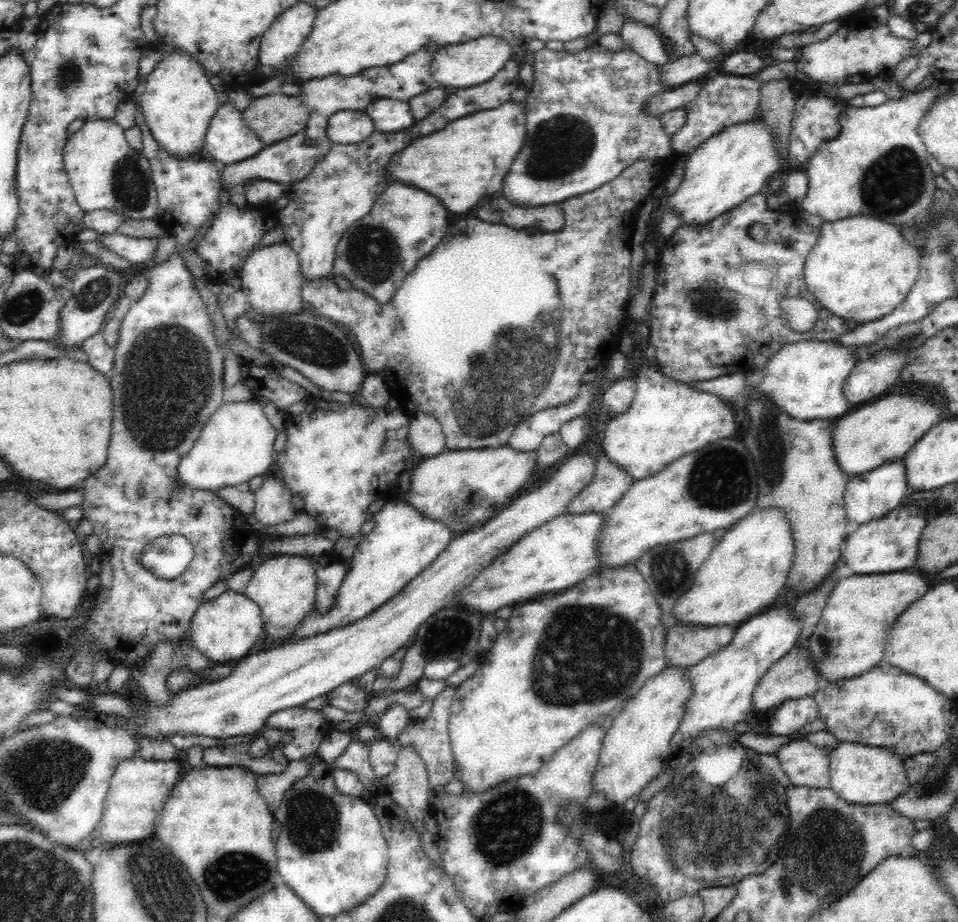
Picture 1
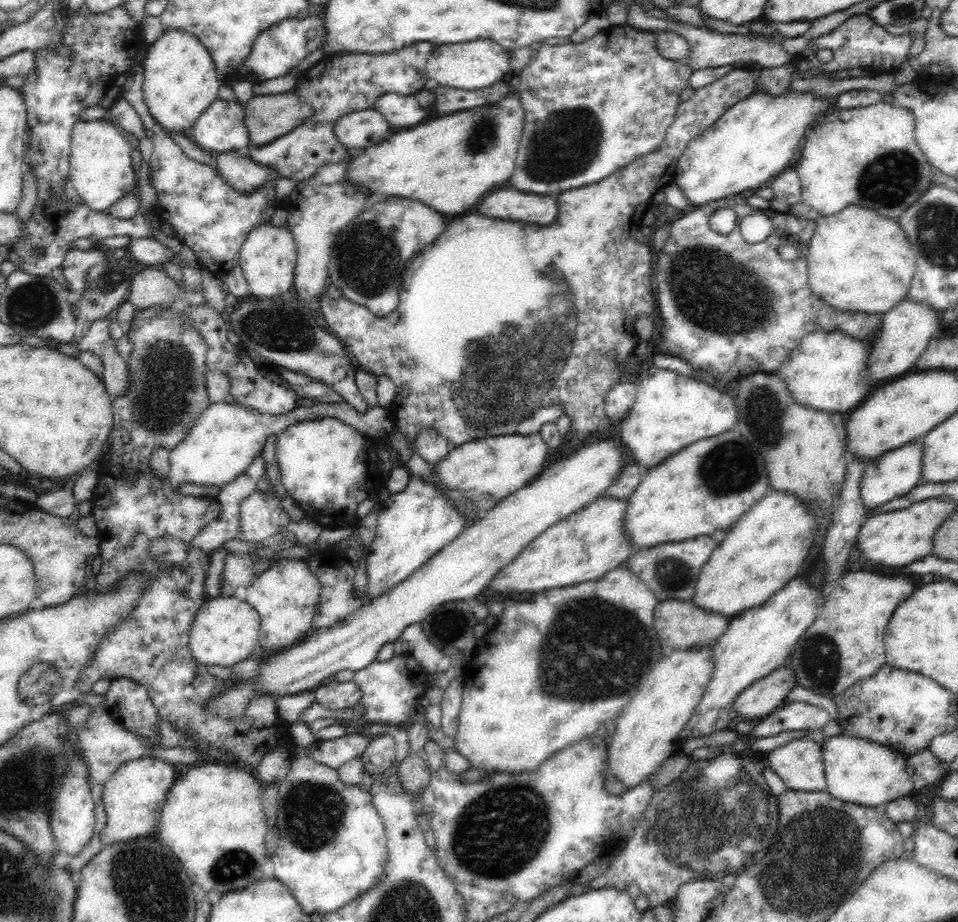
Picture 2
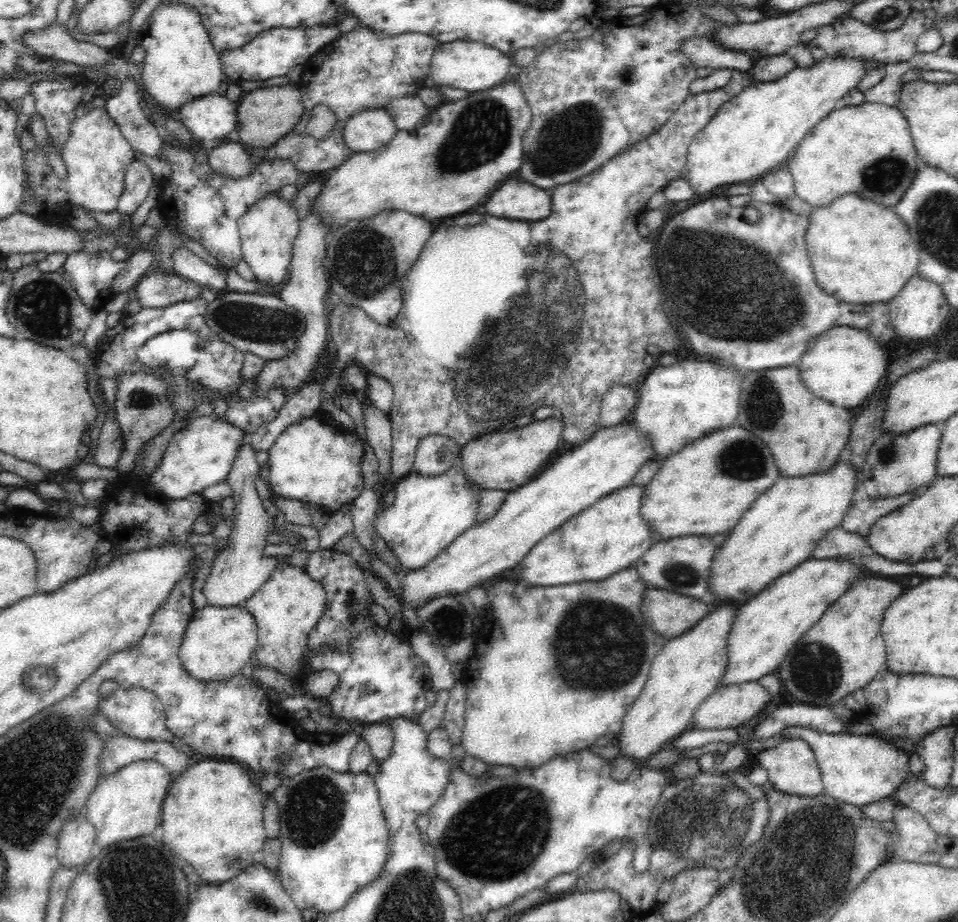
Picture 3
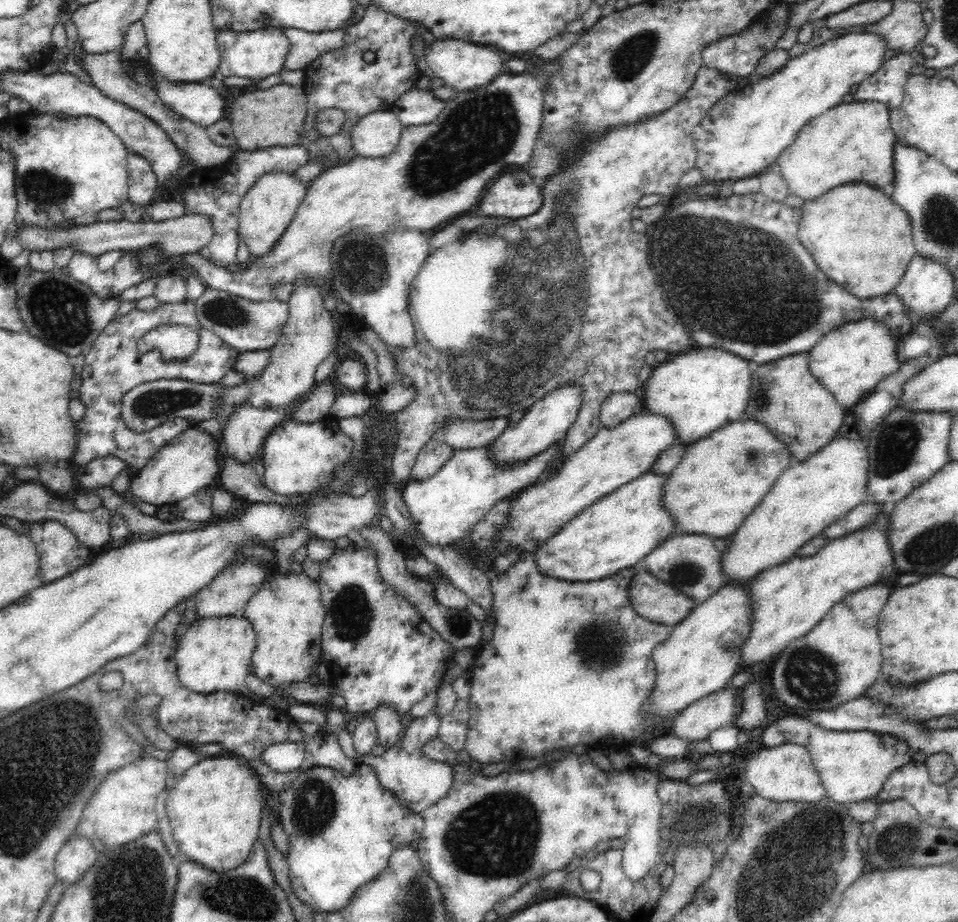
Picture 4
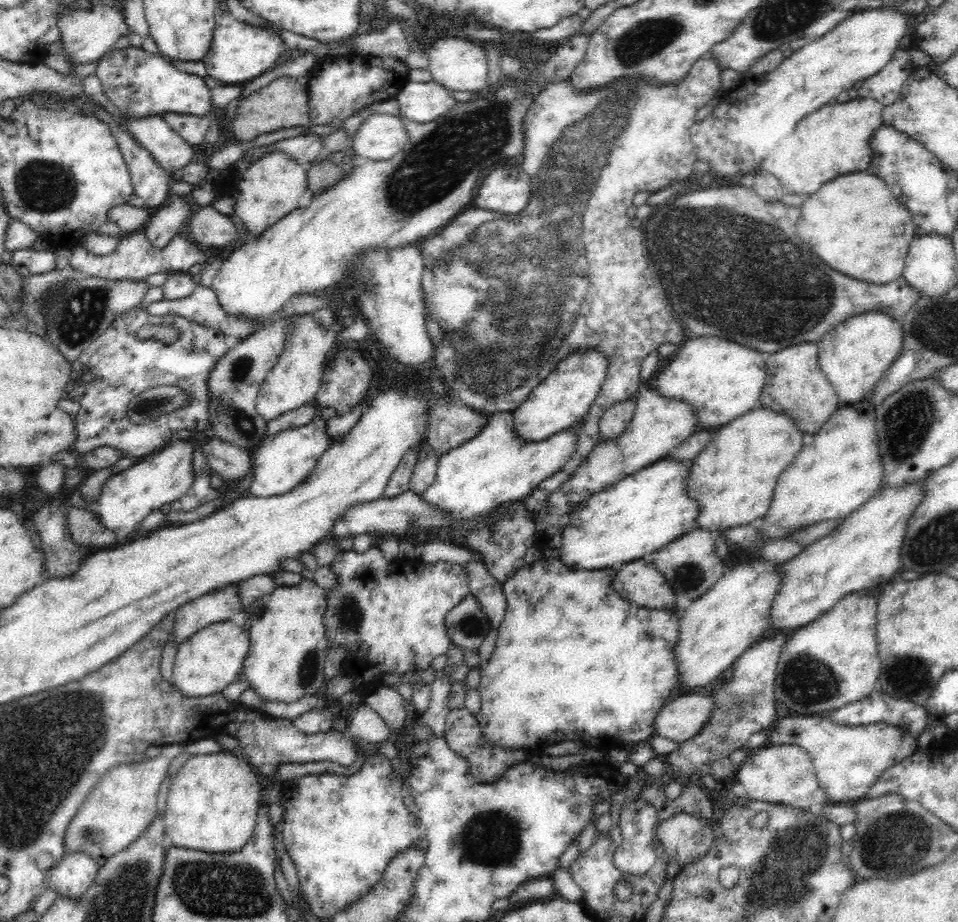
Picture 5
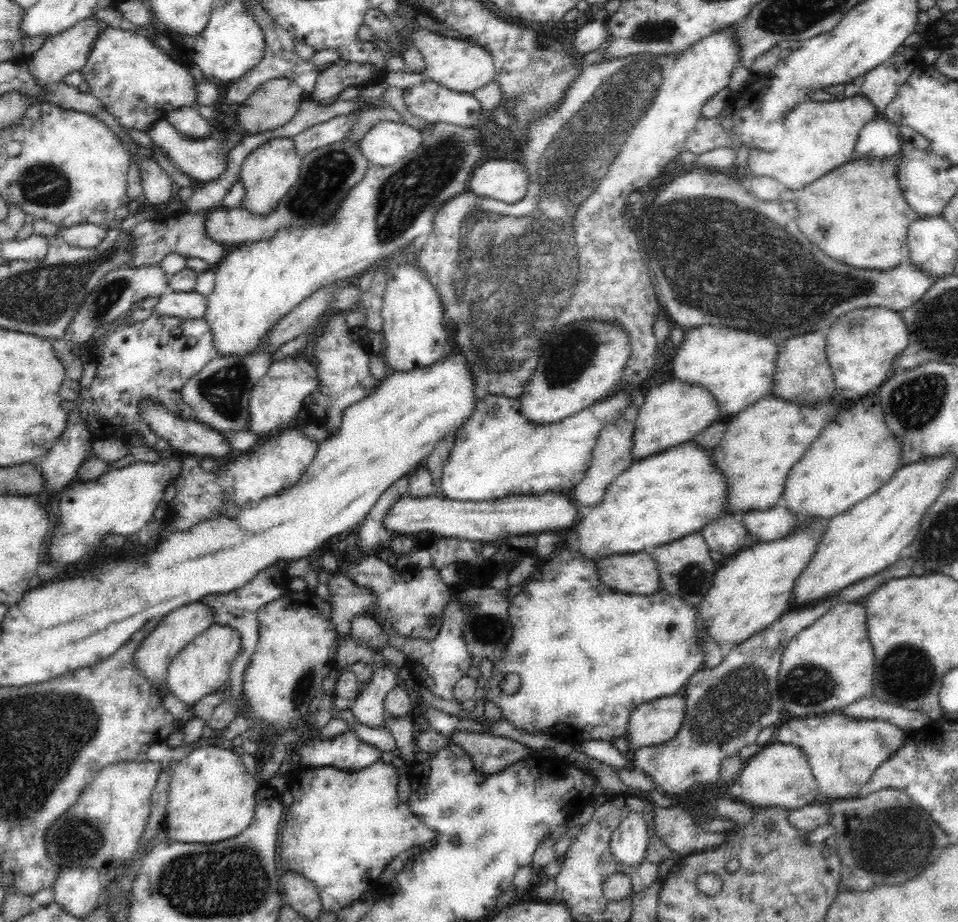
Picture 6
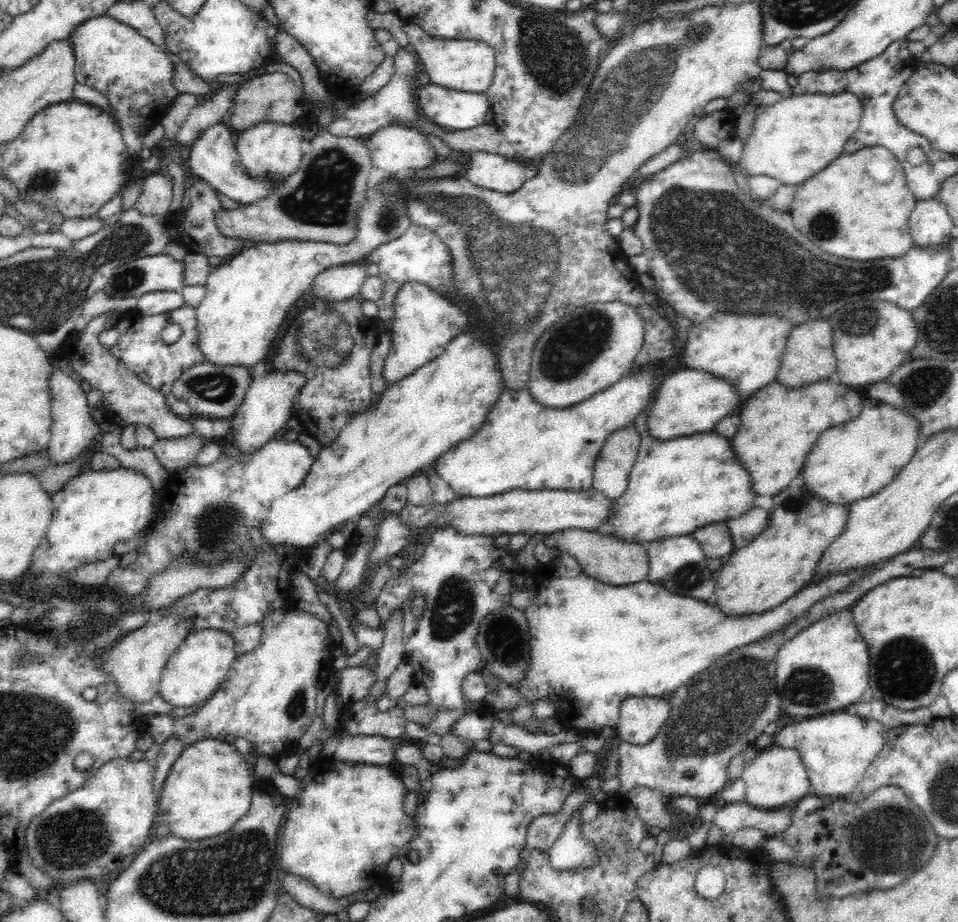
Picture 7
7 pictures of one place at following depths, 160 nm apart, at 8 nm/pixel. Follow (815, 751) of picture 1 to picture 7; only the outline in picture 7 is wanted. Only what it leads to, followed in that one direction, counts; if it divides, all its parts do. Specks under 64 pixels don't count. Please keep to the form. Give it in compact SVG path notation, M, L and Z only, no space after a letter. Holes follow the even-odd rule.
M778 745L759 750L758 756L744 768L741 777L745 784L744 802L757 809L773 809L788 802L796 802L808 795L810 788L808 773L800 759L800 753L796 749L785 749Z

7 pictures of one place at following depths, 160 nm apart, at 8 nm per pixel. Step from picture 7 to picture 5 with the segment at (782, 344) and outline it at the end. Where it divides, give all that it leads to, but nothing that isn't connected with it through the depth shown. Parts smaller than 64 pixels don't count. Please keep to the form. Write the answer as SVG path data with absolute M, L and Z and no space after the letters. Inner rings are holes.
M687 338L677 346L672 356L672 362L658 374L658 392L664 397L680 399L686 403L692 404L698 415L699 430L717 430L727 422L734 421L751 409L759 406L763 386L767 381L767 366L764 362L764 353L742 346L738 342L730 342L726 338Z

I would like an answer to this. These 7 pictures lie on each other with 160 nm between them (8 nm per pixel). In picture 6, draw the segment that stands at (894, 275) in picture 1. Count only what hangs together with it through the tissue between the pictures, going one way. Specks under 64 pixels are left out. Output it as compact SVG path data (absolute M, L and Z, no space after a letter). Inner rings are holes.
M901 155L886 156L886 158L856 158L848 160L834 170L820 176L818 180L808 186L795 191L795 201L798 208L796 222L802 234L821 248L830 258L850 264L854 268L871 268L872 270L886 270L898 266L908 259L909 246L907 232L910 222L918 213L910 207L900 188L897 166Z

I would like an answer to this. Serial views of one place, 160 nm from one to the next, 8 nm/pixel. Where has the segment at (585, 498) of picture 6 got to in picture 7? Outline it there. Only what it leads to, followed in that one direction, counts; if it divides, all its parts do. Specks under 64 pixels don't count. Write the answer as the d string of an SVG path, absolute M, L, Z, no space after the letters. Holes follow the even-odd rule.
M635 426L612 434L596 457L592 488L611 500L622 496L629 485L639 445Z

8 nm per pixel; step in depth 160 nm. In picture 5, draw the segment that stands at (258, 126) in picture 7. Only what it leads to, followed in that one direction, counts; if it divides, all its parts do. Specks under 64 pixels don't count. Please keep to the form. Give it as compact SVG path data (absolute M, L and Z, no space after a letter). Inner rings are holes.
M278 148L254 160L246 171L240 174L233 214L247 228L248 236L260 236L266 228L286 214L290 214L304 192L306 192L306 166Z

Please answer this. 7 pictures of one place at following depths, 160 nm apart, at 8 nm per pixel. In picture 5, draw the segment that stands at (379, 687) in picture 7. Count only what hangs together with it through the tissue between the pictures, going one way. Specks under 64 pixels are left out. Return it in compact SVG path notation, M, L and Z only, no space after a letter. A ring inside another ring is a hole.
M362 701L356 714L348 721L349 732L364 742L396 742L396 733L367 702Z

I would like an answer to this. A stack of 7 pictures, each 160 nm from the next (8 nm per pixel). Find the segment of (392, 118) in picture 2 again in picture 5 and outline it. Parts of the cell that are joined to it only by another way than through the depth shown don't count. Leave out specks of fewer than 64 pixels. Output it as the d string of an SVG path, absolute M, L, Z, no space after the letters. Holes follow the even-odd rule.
M407 81L396 93L400 112L416 122L432 122L452 110L457 100L451 90L434 81Z

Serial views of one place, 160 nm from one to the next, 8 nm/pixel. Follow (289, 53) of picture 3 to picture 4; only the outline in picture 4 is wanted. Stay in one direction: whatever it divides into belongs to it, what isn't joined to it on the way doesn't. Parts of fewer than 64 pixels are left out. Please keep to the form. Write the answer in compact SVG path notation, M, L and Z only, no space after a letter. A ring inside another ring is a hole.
M278 27L244 30L244 32L236 32L231 28L226 28L226 30L216 30L215 35L220 49L217 77L223 81L231 76L259 81L270 74L276 74L283 68L286 54L290 50L288 37Z

